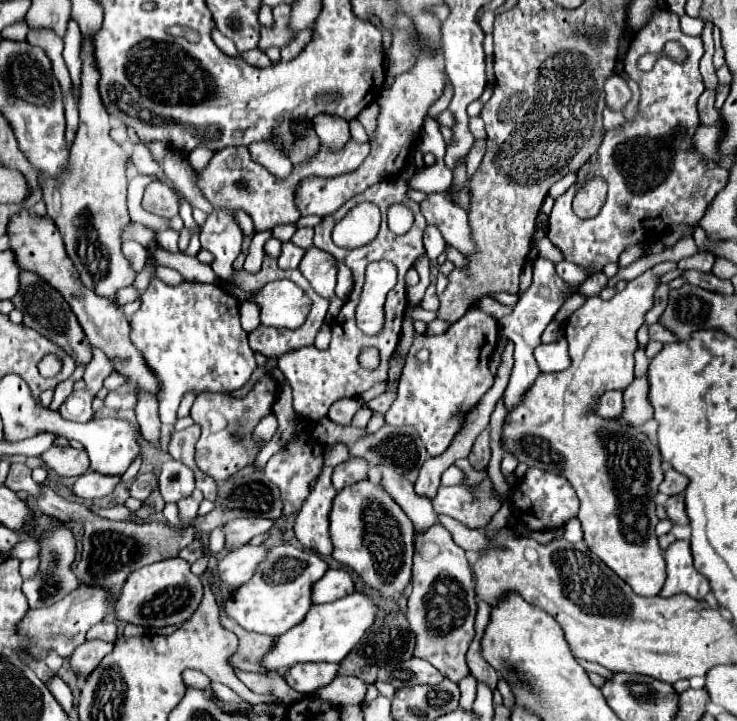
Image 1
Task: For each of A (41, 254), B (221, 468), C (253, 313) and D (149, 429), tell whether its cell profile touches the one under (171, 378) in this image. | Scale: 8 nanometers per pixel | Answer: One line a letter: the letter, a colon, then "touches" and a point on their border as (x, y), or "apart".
A: touches (143, 357)
B: touches (216, 391)
C: touches (238, 319)
D: touches (158, 410)

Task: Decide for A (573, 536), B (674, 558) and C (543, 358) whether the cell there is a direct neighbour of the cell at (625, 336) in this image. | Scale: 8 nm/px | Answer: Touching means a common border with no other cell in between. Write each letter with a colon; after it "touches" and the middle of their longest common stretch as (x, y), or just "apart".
A: touches (581, 527)
B: touches (665, 571)
C: touches (569, 359)

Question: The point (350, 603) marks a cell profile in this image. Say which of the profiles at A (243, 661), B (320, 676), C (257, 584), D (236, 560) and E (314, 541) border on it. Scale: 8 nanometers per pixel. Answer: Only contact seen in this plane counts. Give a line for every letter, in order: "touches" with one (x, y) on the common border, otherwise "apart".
A: touches (265, 655)
B: touches (310, 661)
C: touches (297, 624)
D: apart
E: apart

